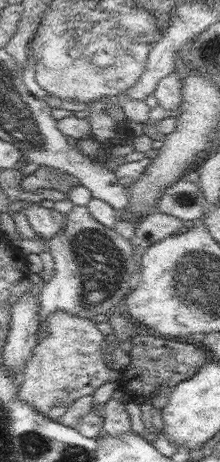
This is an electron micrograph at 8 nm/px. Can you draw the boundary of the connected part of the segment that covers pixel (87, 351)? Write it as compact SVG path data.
M58 310L47 317L45 333L25 363L18 397L44 417L59 421L78 399L93 394L104 383L118 383L121 373L104 360L102 343L106 335L91 319Z

